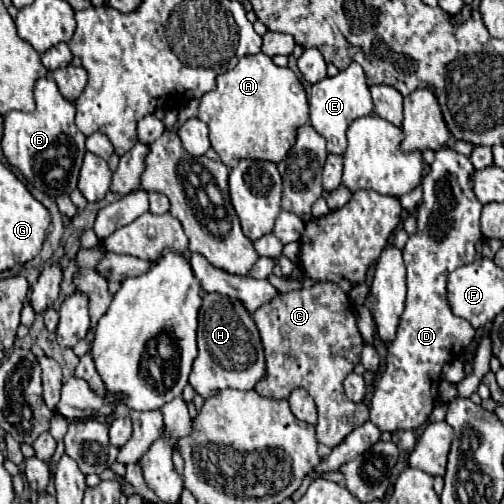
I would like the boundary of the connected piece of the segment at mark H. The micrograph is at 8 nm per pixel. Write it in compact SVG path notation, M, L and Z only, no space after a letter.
M202 292L198 318L198 356L190 372L190 384L194 390L202 398L224 388L252 390L256 382L264 378L264 350L250 312L234 298Z

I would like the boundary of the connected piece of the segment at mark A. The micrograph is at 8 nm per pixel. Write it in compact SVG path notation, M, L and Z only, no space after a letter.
M258 52L242 56L232 70L216 76L216 90L206 92L198 118L210 128L210 142L220 160L234 168L242 158L280 162L294 146L298 126L308 122L308 100L302 82L290 68L280 68Z

